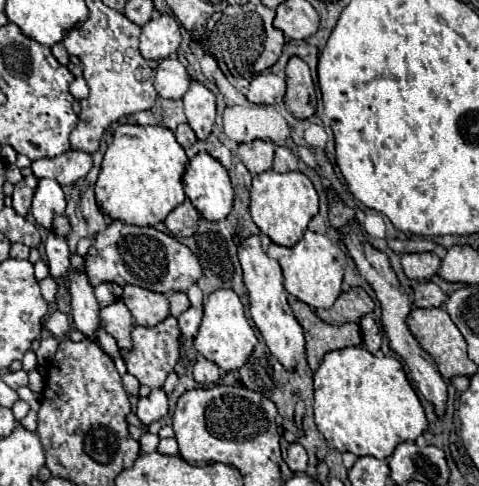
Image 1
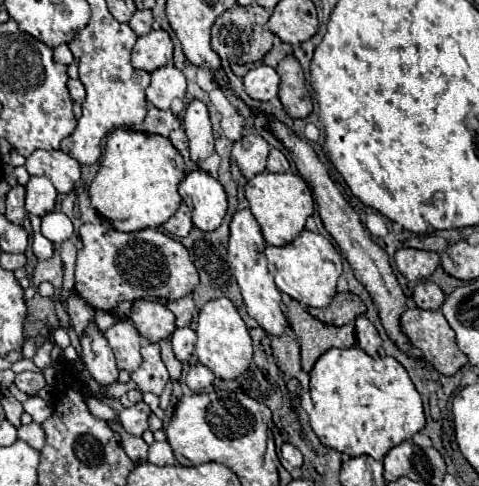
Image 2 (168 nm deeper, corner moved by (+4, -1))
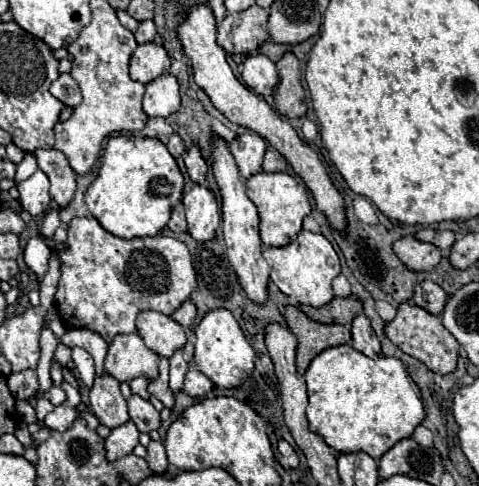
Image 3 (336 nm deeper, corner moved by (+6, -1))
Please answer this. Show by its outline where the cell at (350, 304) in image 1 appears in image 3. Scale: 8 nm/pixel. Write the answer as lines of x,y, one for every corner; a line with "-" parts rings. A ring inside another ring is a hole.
351,295
351,297
343,297
343,299
335,297
327,305
317,307
317,309
309,307
309,305
301,305
301,311
319,323
349,325
359,313
363,313
363,305
355,295

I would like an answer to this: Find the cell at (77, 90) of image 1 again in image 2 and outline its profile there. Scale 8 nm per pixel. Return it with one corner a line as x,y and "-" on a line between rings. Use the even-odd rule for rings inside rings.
69,79
67,87
69,87
69,93
71,93
73,101
81,103
85,99
85,87
83,87
83,83
79,79

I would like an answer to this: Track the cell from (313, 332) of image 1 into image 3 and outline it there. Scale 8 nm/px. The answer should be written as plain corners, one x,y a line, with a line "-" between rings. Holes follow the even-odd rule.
287,305
287,327
297,335
297,371
303,375
317,353
323,349
351,343
351,331
347,325
323,325
309,319
301,309

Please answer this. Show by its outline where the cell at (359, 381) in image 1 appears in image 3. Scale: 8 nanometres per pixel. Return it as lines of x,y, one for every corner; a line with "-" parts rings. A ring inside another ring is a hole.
337,345
321,351
305,371
307,381
307,419
313,433
321,435
325,443
339,451
339,453
351,453
351,451
365,451
373,459
379,459
385,451
389,451
397,441
411,437
415,427
421,425
425,419
423,401
417,397
417,391
413,389
411,377
405,371
403,363
395,357
377,357
371,359
363,355
361,351
353,349
351,345

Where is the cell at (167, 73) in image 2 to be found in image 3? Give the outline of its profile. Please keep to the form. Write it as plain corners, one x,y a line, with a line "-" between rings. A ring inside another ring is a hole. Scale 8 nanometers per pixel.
169,73
147,83
147,91
143,97
143,111
147,117
169,117
181,105
177,79

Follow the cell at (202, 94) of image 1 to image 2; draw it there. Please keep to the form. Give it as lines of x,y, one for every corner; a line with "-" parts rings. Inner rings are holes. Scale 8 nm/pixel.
193,99
183,117
183,129
189,137
189,153
195,163
205,161
213,153
213,133
209,113
203,101

